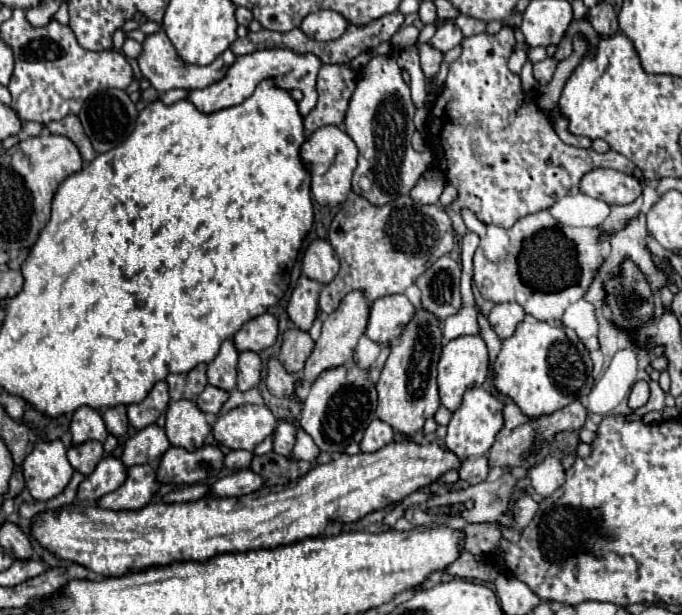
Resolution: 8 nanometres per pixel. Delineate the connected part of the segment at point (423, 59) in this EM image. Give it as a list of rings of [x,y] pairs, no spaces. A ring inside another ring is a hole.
[[[422,44],[418,48],[420,52],[420,66],[422,66],[422,72],[426,76],[426,80],[432,80],[436,74],[438,74],[438,66],[442,62],[442,52],[430,48],[428,44]]]

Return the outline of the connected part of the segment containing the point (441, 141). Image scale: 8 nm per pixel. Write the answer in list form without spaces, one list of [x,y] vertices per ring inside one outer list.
[[[504,26],[494,36],[476,34],[460,42],[462,54],[450,64],[446,88],[432,106],[430,130],[426,134],[428,144],[434,144],[436,150],[436,168],[444,172],[448,184],[458,188],[458,200],[452,204],[452,208],[470,208],[478,220],[504,228],[510,228],[516,220],[528,214],[546,210],[566,194],[580,192],[580,178],[594,168],[614,168],[626,174],[632,174],[634,170],[634,164],[614,150],[598,154],[594,150],[568,146],[558,138],[548,116],[536,106],[534,98],[520,88],[520,78],[506,66],[514,44],[514,32],[508,26]]]

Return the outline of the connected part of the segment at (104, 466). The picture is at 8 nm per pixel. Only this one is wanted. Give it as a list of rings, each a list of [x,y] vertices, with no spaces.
[[[106,456],[100,460],[96,470],[84,478],[84,482],[78,488],[78,498],[80,500],[90,500],[96,502],[104,494],[120,488],[126,478],[126,466],[120,458],[116,456]]]

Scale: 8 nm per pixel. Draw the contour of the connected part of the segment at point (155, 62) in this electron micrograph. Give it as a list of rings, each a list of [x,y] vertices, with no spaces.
[[[160,30],[158,34],[154,36],[148,36],[144,42],[142,42],[142,54],[138,58],[138,64],[140,64],[140,70],[144,74],[144,78],[150,80],[152,88],[158,90],[158,94],[164,94],[172,88],[204,88],[204,86],[210,86],[212,82],[218,82],[220,78],[224,78],[224,74],[228,72],[228,66],[232,66],[232,62],[236,62],[236,54],[232,50],[226,50],[224,54],[220,54],[212,64],[208,66],[196,66],[196,64],[188,64],[184,62],[178,54],[176,54],[176,48],[172,46],[170,38]]]

